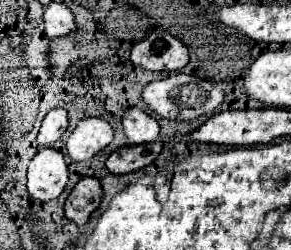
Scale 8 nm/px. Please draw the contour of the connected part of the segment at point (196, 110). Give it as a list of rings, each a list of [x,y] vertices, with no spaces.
[[[175,73],[169,75],[167,79],[161,81],[153,81],[145,87],[143,91],[143,99],[145,103],[161,117],[165,119],[177,119],[177,121],[193,121],[201,115],[211,115],[215,113],[223,99],[225,99],[225,91],[221,87],[217,87],[215,83],[209,81],[201,81],[193,75],[185,75],[185,73]]]

